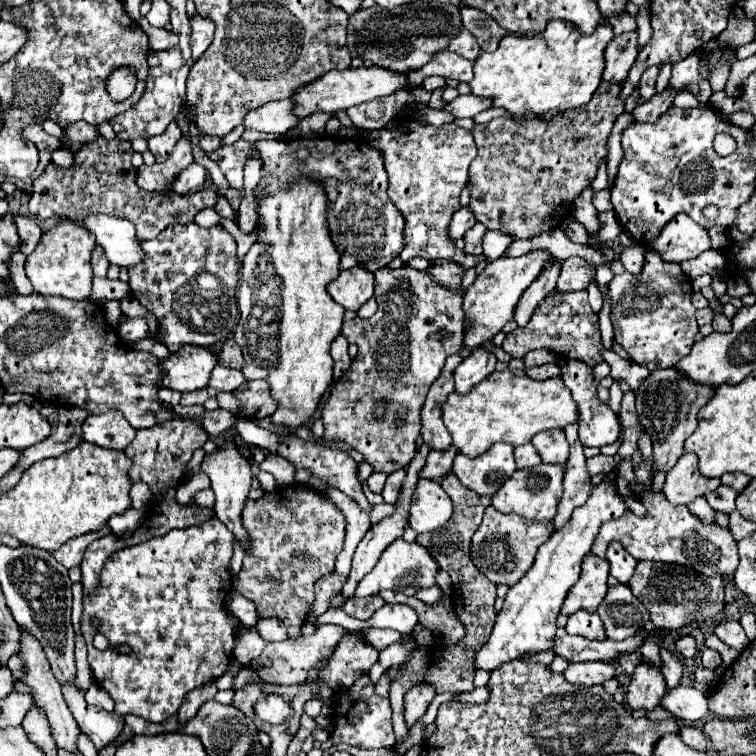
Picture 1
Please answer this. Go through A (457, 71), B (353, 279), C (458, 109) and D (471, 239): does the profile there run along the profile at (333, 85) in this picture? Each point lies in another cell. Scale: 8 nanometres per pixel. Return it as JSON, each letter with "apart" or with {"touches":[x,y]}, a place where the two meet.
{"A":{"touches":[407,79]},"B":"apart","C":"apart","D":"apart"}

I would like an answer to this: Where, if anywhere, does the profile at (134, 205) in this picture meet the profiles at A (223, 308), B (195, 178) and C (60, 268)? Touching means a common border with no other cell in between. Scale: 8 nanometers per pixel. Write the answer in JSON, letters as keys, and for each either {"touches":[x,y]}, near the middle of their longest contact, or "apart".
{"A":{"touches":[165,228]},"B":{"touches":[189,194]},"C":{"touches":[72,220]}}

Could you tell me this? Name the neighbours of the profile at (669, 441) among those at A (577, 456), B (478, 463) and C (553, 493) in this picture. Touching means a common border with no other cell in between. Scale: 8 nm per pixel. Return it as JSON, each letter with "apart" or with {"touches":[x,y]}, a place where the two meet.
{"A":"apart","B":"apart","C":"apart"}

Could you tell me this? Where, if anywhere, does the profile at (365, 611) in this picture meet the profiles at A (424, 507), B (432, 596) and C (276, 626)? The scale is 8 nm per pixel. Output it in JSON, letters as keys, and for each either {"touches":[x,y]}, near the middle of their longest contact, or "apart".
{"A":"apart","B":"apart","C":"apart"}

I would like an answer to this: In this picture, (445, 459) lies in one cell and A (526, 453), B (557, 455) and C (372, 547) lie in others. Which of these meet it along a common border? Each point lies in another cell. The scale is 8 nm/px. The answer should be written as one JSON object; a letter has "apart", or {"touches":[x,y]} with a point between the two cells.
{"A":"apart","B":"apart","C":{"touches":[425,463]}}

